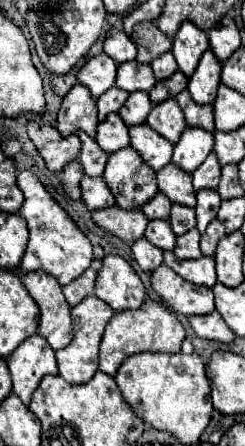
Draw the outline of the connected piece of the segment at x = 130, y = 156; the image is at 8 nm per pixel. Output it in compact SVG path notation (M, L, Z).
M129 145L117 153L113 153L107 161L107 167L105 167L105 183L109 185L109 189L113 191L119 207L123 209L135 209L135 207L141 207L143 203L147 203L159 189L157 189L157 179L155 179L155 173L153 169L149 169L145 165L145 161L141 159L141 155Z

